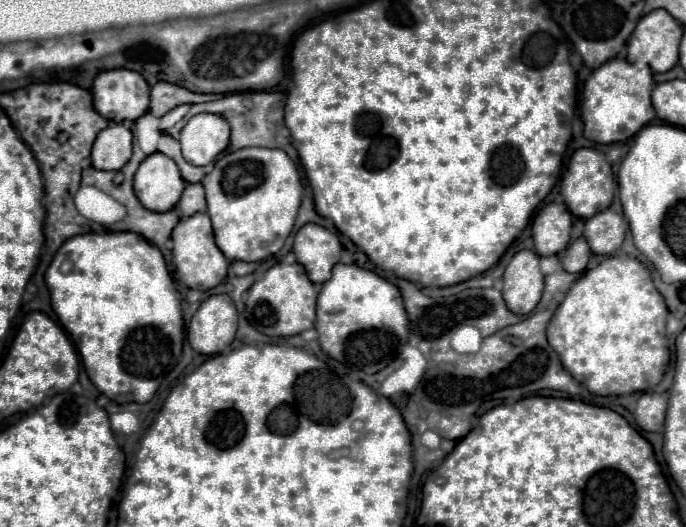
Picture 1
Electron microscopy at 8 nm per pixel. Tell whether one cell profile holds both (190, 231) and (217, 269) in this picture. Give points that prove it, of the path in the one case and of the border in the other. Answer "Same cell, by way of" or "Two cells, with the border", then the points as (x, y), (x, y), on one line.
Same cell, by way of (216, 258)

